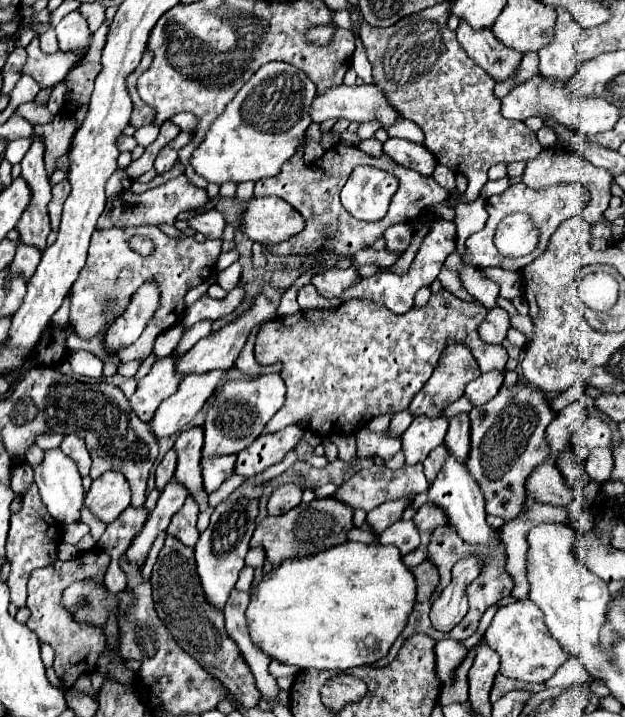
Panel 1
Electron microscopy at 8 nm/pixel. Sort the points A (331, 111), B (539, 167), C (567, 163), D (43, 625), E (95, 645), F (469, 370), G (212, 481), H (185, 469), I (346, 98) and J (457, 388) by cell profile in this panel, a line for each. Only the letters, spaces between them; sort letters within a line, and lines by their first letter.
A I
B C
D E
F J
G
H

